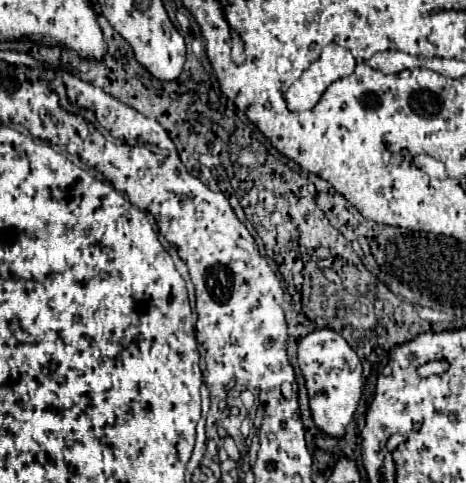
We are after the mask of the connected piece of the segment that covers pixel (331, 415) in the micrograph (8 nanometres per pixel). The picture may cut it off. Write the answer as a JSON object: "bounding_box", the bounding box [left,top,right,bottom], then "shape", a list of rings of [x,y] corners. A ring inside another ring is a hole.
{"bounding_box":[298,328,364,436],"shape":[[[322,328],[310,332],[300,340],[298,364],[306,378],[314,424],[328,436],[342,436],[348,422],[354,418],[362,396],[364,378],[360,358],[336,330]]]}

